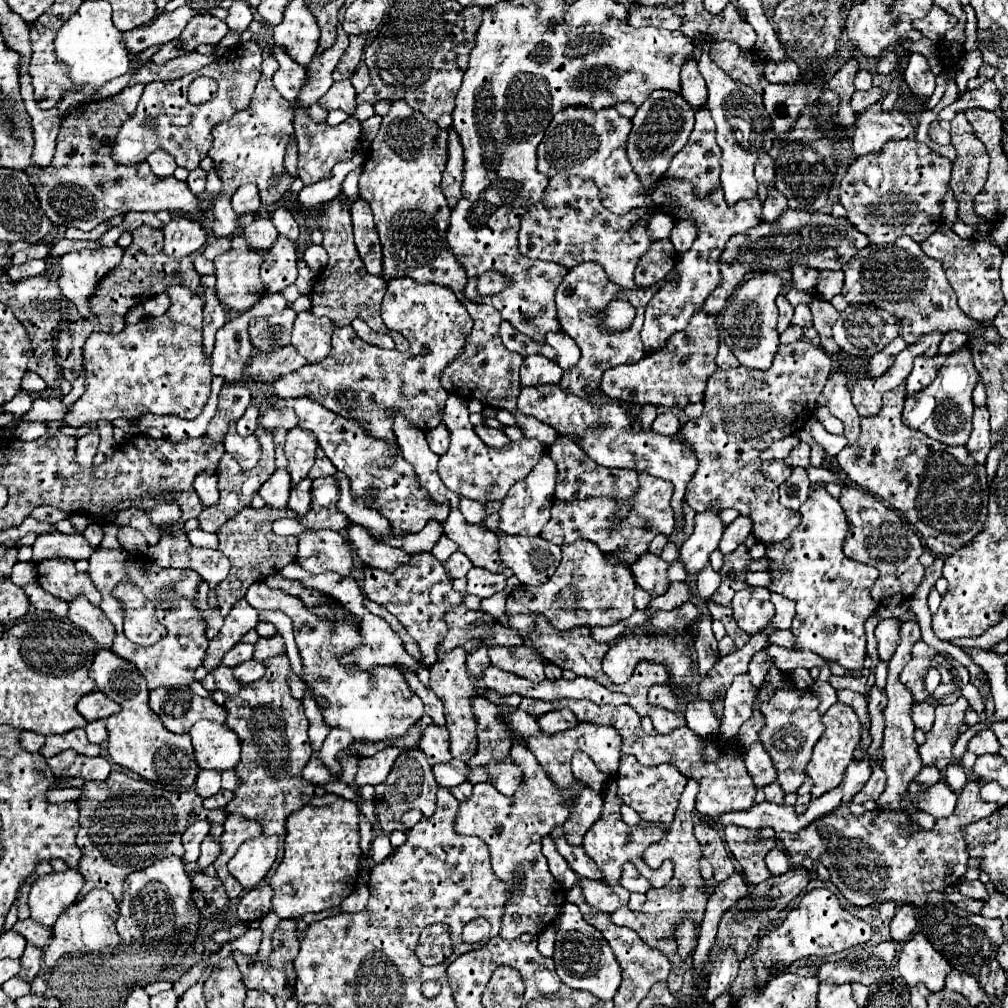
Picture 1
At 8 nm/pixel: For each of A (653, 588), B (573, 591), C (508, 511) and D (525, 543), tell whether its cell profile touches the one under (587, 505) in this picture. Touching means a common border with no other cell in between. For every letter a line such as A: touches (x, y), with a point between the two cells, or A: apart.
A: touches (639, 557)
B: touches (587, 540)
C: touches (548, 518)
D: touches (549, 541)

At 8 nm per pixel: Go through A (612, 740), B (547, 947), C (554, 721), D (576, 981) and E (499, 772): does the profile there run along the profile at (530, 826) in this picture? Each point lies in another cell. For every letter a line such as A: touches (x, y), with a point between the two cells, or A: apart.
A: touches (537, 761)
B: touches (545, 929)
C: apart
D: touches (559, 913)
E: touches (519, 783)

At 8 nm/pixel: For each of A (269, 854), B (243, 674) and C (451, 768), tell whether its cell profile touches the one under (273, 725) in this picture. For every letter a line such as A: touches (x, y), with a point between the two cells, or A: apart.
A: touches (270, 835)
B: touches (258, 678)
C: apart

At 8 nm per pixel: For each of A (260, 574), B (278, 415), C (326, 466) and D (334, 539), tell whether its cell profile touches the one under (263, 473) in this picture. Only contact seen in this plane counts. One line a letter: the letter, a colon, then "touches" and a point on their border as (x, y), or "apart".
A: touches (223, 524)
B: touches (265, 427)
C: apart
D: apart

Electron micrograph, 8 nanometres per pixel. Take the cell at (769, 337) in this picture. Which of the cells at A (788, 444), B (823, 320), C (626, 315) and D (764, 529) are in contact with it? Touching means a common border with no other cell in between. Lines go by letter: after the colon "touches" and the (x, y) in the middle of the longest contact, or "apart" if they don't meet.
A: apart
B: apart
C: apart
D: touches (762, 369)

